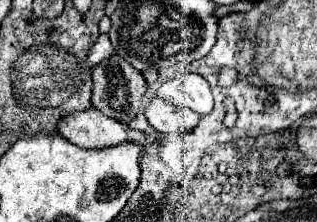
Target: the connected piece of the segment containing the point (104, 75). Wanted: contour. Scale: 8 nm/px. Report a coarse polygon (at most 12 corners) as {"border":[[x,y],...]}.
{"border":[[121,55],[93,69],[91,103],[129,123],[145,79]]}

